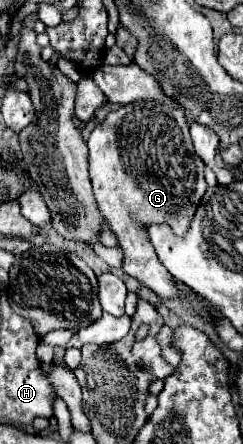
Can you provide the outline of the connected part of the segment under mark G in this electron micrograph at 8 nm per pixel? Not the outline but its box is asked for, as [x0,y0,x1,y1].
[87,100,221,320]

